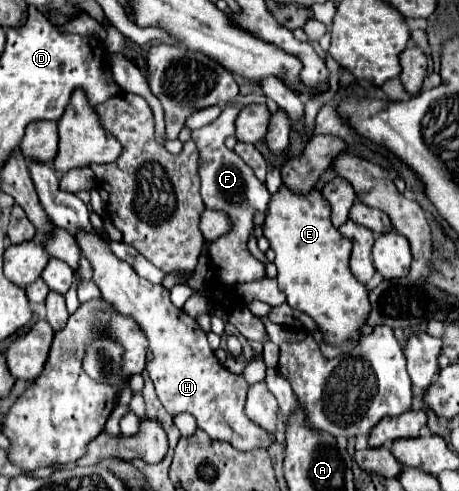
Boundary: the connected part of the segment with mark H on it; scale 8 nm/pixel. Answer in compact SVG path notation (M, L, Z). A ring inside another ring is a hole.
M77 233L75 237L83 255L93 265L93 281L97 283L105 301L109 301L117 313L131 317L145 333L149 341L145 369L149 371L165 411L171 417L179 413L193 415L199 429L205 431L211 439L227 441L239 451L253 451L259 447L269 449L273 437L263 427L253 423L243 411L249 383L243 375L233 375L221 367L199 323L171 303L169 291L163 285L153 285L151 281L137 277L133 267L115 257L105 241L97 239L97 235Z

